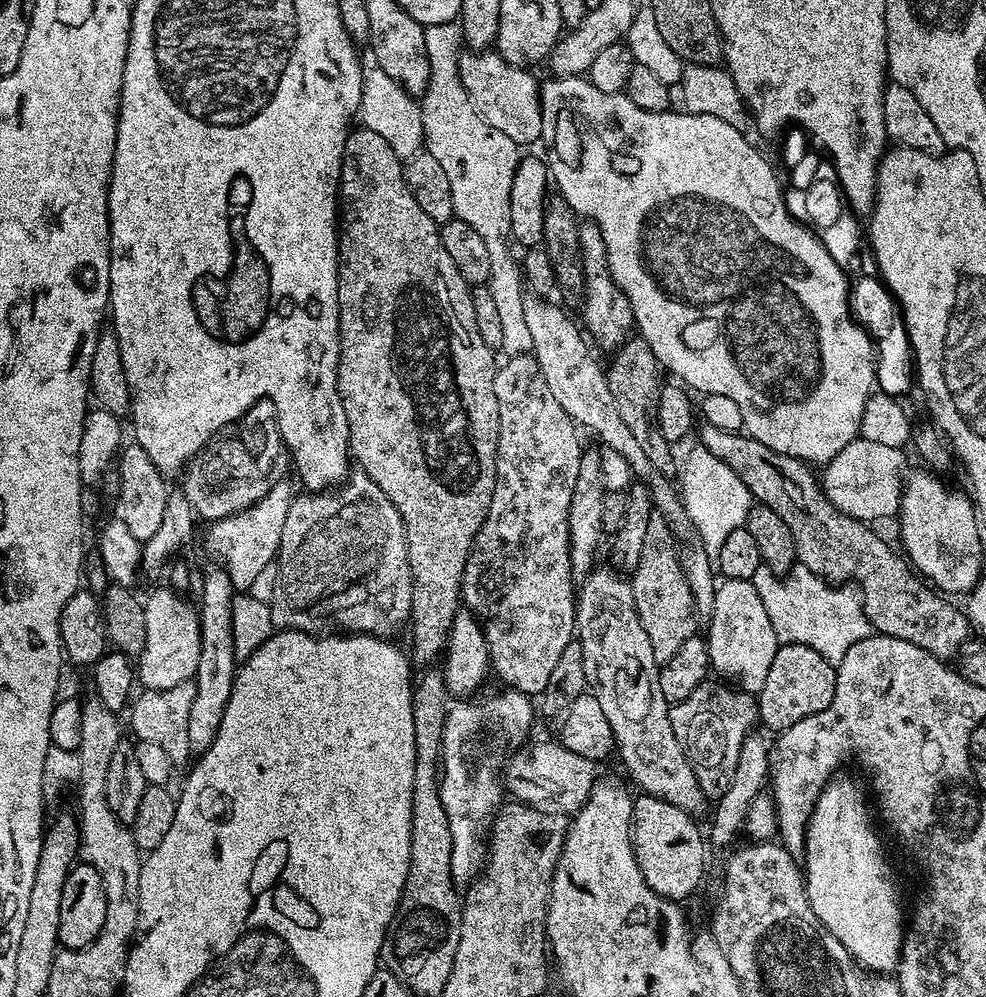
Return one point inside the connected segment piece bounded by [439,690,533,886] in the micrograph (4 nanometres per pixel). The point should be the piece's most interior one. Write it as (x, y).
(480, 734)

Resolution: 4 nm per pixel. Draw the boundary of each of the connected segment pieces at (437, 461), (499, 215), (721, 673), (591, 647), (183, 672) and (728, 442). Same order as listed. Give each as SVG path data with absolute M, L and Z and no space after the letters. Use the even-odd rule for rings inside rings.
M356 126L351 129L344 143L344 157L342 158L342 166L340 167L340 191L338 193L338 243L340 246L340 273L338 274L338 308L340 310L340 361L338 362L338 370L336 371L336 385L338 386L338 398L342 398L342 410L346 410L346 422L348 423L348 447L351 455L358 463L359 471L365 472L366 475L374 482L378 482L378 486L382 486L382 494L386 494L386 498L390 498L390 502L394 502L394 506L398 506L398 514L402 514L402 522L406 526L406 546L408 547L408 557L410 558L410 574L412 575L412 614L410 617L410 629L412 628L412 648L410 647L410 659L417 669L423 670L429 666L435 665L441 659L442 653L445 651L448 643L448 635L452 629L452 623L457 612L462 608L462 585L464 583L464 571L466 570L466 562L468 555L472 549L472 543L478 533L482 522L486 518L486 514L490 510L490 498L494 494L494 482L496 481L496 451L498 450L498 398L494 398L494 378L498 367L498 360L495 360L494 349L486 346L486 342L482 342L482 334L478 334L478 322L474 322L474 302L472 301L472 293L470 285L462 278L462 274L458 274L458 266L454 266L453 260L450 259L450 254L446 254L445 248L442 247L442 238L440 237L440 229L430 218L430 214L426 214L426 210L422 210L422 206L418 206L418 202L414 198L414 194L410 190L410 186L404 177L404 165L402 158L398 154L394 154L394 150L388 145L383 138L374 134L374 130L363 126Z
M456 22L429 23L425 27L426 58L430 62L430 78L420 100L424 127L424 148L434 154L450 181L450 195L454 197L455 219L478 230L486 251L490 253L490 278L487 288L494 294L494 307L502 321L502 349L508 356L531 353L530 330L526 330L526 316L522 314L526 285L522 268L512 257L510 245L510 186L522 159L521 149L502 130L494 130L474 110L460 77L462 37Z
M724 580L717 587L710 623L706 639L711 671L741 692L760 693L762 686L766 686L766 674L770 674L770 662L774 662L778 643L751 580Z
M603 566L593 568L592 571L588 573L588 577L586 577L579 585L578 595L576 597L576 626L578 629L578 639L582 646L587 691L591 692L594 698L598 698L598 703L602 705L602 711L606 713L606 718L610 722L610 728L614 730L614 738L616 739L616 746L614 749L615 755L617 757L620 755L620 760L624 763L625 770L632 775L633 782L640 787L639 791L649 796L662 798L674 806L683 808L686 812L699 814L704 808L706 797L704 791L698 786L698 778L694 778L692 763L686 758L686 754L682 750L682 746L674 734L674 726L670 726L670 714L668 713L670 706L666 702L666 698L662 698L662 682L660 681L661 661L657 660L656 655L654 654L654 646L650 642L650 634L646 634L646 626L642 626L642 622L638 618L638 610L636 609L636 603L634 602L631 583L629 583L621 573L613 570L611 567L608 568L603 568Z
M175 587L156 588L143 601L146 614L146 646L138 657L138 680L144 683L148 690L170 690L170 686L187 684L195 677L198 670L200 654L200 617L197 609L192 608L183 600L181 593Z
M701 423L699 428L699 443L710 450L710 454L714 454L719 460L726 462L726 466L730 466L730 470L734 470L734 474L738 474L738 478L742 478L742 482L746 482L752 497L759 503L770 506L770 510L774 510L774 514L778 514L778 518L782 518L782 522L786 522L786 526L790 526L790 534L794 534L798 564L827 582L851 582L855 585L864 605L865 616L879 635L914 642L914 646L934 654L939 660L945 662L951 661L951 656L953 655L953 659L961 651L962 646L969 643L970 625L966 612L959 607L956 609L948 601L951 599L947 595L929 587L917 575L911 563L899 551L896 553L872 529L875 527L869 526L863 520L850 518L846 514L842 514L842 510L835 508L824 497L824 490L818 483L817 473L815 476L812 473L815 471L805 461L786 454L778 454L778 450L770 450L770 446L762 446L762 442L758 442L753 436L747 434L718 430L718 426L710 426L706 423Z

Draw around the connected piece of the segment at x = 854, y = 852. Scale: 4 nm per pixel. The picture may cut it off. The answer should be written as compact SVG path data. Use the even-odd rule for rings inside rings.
M837 775L829 780L808 819L804 833L804 855L802 857L802 875L804 889L808 895L814 914L842 942L859 965L865 964L872 974L892 974L900 963L900 947L906 935L906 916L900 909L900 896L896 893L896 884L892 881L892 872L888 869L888 860L884 857L884 848L872 829L872 820L868 817L870 804L864 801L864 792L848 776Z

